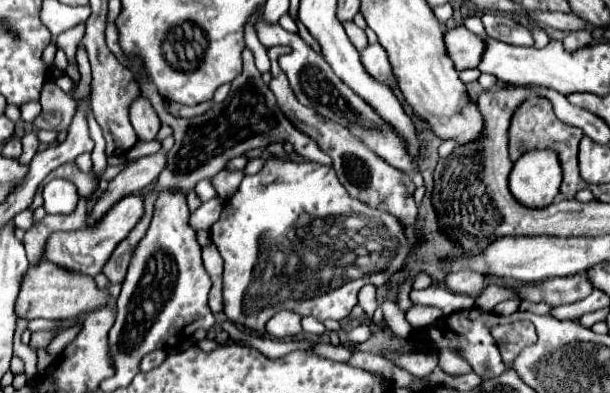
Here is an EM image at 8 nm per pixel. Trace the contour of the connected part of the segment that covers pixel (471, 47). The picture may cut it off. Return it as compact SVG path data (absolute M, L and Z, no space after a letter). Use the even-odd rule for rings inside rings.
M467 27L447 29L445 45L457 71L477 67L485 53L485 37L471 33Z

